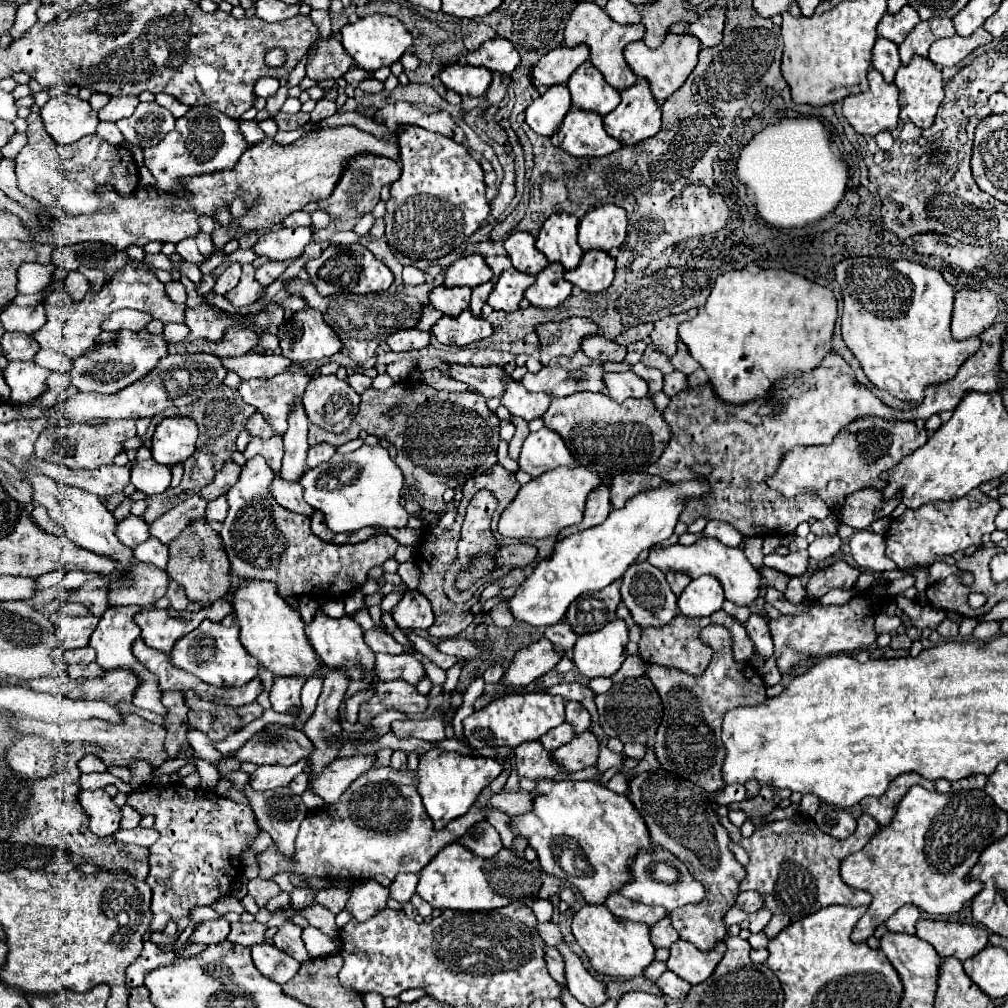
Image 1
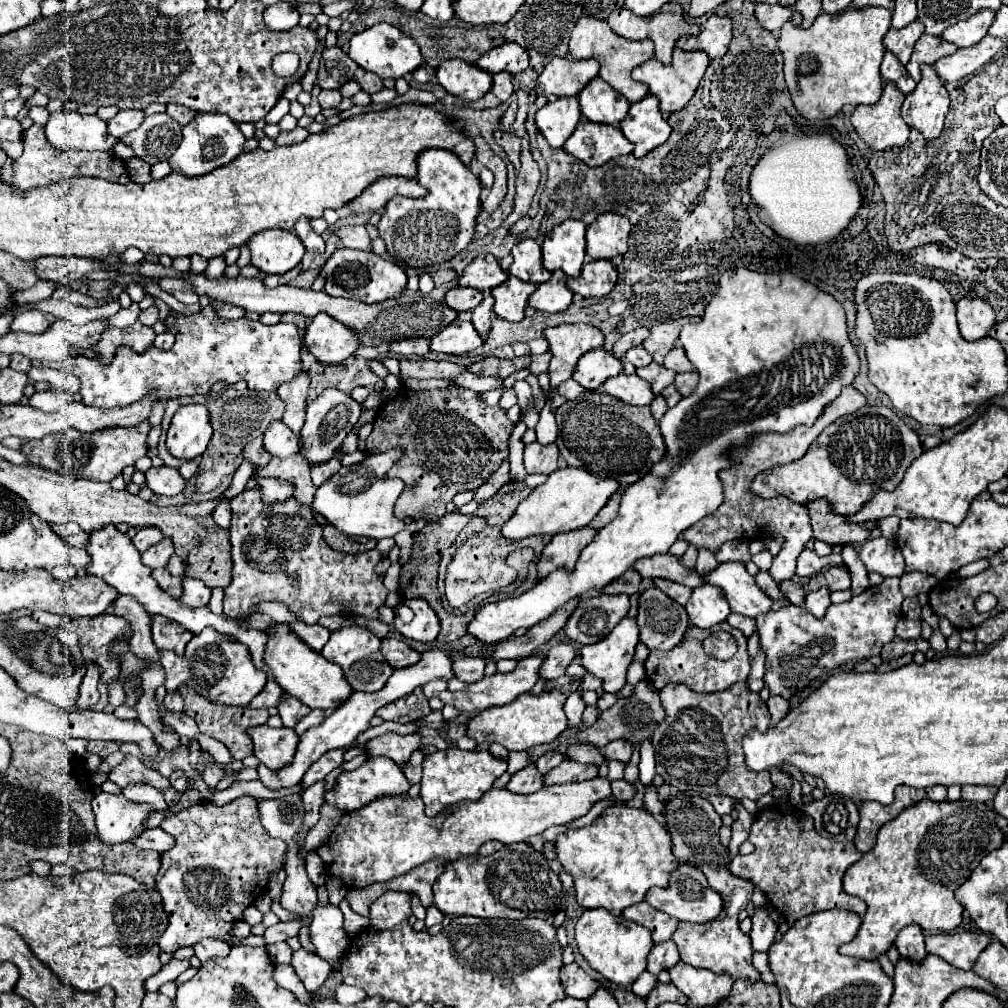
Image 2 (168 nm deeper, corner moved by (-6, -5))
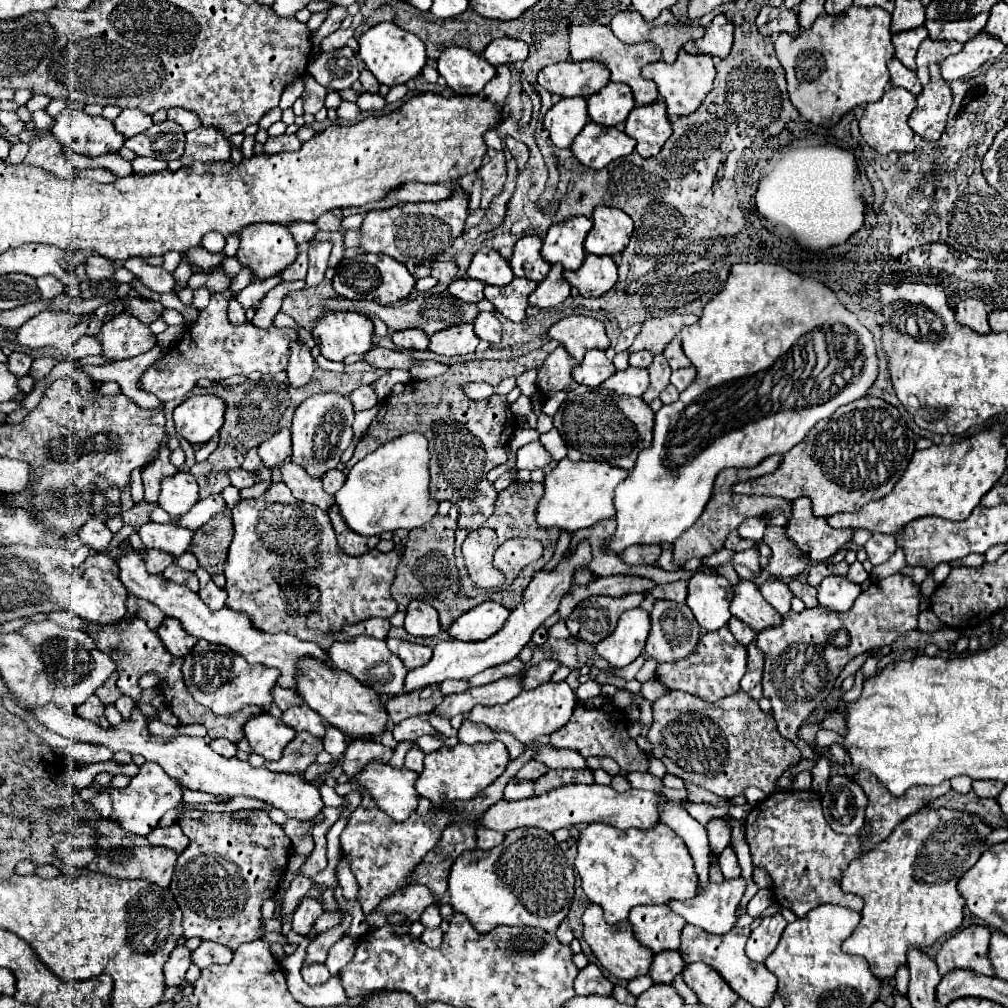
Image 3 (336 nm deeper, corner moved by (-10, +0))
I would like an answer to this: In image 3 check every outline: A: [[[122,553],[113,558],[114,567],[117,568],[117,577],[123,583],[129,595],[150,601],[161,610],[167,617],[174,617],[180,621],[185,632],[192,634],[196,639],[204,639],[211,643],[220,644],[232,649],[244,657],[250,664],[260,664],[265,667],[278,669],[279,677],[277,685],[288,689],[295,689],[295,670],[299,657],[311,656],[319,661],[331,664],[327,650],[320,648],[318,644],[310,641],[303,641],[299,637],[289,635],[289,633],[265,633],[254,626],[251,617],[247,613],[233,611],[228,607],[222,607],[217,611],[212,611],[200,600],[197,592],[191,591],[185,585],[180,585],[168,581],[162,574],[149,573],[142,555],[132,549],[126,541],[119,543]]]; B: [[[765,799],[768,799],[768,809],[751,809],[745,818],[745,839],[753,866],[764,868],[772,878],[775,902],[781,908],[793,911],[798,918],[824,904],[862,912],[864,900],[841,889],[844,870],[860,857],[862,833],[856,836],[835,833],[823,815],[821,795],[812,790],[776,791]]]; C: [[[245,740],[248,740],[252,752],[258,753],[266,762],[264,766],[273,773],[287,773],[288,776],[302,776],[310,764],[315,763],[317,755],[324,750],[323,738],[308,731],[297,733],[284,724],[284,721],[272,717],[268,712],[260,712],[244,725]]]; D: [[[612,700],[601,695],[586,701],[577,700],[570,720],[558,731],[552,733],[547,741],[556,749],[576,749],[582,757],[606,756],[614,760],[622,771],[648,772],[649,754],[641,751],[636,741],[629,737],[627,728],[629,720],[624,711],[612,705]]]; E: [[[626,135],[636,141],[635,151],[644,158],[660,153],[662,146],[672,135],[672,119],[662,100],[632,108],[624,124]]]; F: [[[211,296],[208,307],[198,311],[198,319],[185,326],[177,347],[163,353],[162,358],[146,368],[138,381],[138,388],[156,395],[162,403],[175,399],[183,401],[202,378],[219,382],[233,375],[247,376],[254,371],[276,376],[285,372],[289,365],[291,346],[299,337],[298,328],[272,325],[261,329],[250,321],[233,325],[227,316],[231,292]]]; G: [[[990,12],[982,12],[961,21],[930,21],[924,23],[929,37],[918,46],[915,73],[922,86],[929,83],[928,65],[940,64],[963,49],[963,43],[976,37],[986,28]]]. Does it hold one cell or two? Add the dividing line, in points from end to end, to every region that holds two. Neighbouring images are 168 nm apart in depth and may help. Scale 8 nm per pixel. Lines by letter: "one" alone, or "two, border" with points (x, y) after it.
A: one
B: one
C: two, border (297, 733), (278, 758), (266, 760)
D: one
E: one
F: one
G: two, border (929, 37), (934, 39), (954, 39), (962, 43)

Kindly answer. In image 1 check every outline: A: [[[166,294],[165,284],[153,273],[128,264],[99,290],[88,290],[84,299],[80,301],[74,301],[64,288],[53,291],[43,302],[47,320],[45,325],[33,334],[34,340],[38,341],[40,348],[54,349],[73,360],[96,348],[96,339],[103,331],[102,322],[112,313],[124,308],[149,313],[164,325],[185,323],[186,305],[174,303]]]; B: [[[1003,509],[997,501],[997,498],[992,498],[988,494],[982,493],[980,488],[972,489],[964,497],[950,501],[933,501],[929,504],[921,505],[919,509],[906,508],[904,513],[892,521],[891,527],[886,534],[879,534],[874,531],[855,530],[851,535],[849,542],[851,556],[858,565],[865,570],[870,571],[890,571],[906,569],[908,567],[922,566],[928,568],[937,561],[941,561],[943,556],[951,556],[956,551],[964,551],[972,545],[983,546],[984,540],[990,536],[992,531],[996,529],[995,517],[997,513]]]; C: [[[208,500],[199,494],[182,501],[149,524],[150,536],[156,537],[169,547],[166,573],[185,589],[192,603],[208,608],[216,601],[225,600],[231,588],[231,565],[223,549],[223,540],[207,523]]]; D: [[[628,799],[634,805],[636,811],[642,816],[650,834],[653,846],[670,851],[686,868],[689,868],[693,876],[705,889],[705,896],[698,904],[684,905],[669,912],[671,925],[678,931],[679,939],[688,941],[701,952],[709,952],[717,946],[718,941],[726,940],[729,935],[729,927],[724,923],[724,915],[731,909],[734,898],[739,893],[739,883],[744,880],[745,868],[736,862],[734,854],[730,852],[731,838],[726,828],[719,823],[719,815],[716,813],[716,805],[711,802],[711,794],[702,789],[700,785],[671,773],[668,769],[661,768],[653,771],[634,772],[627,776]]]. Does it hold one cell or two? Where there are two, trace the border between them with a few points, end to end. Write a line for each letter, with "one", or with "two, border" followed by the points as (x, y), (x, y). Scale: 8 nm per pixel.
A: one
B: two, border (884, 535), (884, 553), (897, 567)
C: two, border (205, 520), (198, 519), (192, 521), (167, 544)
D: one

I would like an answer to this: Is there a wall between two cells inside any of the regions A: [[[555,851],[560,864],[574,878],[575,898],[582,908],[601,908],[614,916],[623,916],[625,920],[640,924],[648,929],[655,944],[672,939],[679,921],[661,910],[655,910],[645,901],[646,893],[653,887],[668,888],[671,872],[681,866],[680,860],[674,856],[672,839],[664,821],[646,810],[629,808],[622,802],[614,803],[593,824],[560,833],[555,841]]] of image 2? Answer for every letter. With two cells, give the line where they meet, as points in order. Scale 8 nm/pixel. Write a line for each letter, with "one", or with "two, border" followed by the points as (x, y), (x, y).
A: two, border (644, 901), (629, 905), (621, 915)

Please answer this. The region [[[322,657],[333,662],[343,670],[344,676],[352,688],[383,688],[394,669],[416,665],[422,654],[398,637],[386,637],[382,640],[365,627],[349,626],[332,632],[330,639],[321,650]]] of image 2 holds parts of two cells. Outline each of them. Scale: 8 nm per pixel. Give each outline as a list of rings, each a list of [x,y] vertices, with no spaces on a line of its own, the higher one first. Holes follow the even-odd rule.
[[[349,626],[332,632],[330,639],[322,648],[322,657],[333,662],[343,670],[344,676],[352,688],[383,688],[394,669],[382,656],[381,639],[365,627]]]
[[[386,637],[381,640],[380,650],[382,656],[388,661],[393,669],[407,668],[407,666],[416,665],[422,657],[422,654],[398,637]]]

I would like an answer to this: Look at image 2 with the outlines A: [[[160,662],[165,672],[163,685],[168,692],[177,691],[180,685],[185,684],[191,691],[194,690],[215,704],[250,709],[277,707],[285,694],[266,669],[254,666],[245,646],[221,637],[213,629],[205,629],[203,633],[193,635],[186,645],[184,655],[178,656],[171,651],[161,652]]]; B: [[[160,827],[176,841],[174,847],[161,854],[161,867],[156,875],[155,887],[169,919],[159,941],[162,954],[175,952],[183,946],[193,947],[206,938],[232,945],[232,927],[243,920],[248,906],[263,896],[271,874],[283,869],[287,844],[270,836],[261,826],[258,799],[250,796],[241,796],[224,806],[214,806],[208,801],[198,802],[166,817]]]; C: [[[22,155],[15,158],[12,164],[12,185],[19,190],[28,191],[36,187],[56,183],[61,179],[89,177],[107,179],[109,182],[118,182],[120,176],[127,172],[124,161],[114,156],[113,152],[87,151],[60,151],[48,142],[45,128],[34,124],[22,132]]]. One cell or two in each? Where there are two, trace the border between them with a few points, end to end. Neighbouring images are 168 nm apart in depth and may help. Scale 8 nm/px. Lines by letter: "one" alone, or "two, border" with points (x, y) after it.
A: two, border (270, 676), (263, 685), (263, 688), (249, 702), (247, 707)
B: one
C: one

